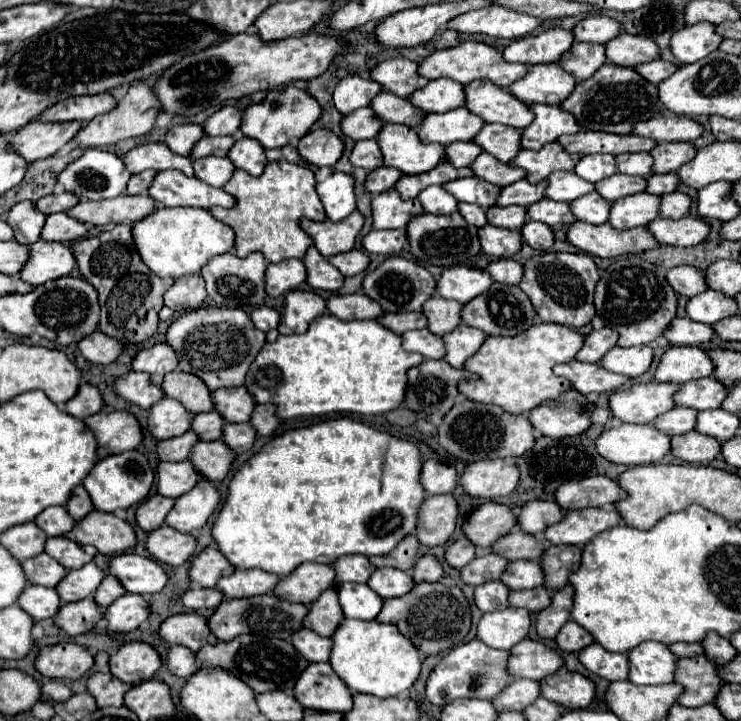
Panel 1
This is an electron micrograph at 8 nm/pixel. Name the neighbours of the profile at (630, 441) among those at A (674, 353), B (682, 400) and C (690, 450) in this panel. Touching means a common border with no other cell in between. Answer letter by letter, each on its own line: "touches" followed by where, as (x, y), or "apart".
A: apart
B: apart
C: touches (670, 444)

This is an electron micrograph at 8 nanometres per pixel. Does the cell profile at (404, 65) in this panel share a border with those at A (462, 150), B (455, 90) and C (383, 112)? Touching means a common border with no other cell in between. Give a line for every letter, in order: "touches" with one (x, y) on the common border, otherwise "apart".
A: apart
B: touches (418, 88)
C: touches (394, 93)

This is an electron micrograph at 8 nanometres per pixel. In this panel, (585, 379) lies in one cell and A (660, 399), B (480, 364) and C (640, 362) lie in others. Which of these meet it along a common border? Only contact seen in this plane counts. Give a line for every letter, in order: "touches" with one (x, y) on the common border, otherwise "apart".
A: touches (619, 389)
B: touches (562, 376)
C: touches (614, 372)

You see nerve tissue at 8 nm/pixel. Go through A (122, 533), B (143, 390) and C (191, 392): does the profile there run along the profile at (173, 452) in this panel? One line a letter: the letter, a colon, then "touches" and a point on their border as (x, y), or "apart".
A: apart
B: apart
C: apart

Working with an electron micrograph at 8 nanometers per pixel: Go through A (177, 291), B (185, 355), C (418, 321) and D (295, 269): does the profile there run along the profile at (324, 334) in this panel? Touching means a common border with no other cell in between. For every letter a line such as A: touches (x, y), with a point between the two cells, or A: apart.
A: apart
B: touches (252, 362)
C: touches (387, 328)
D: apart

